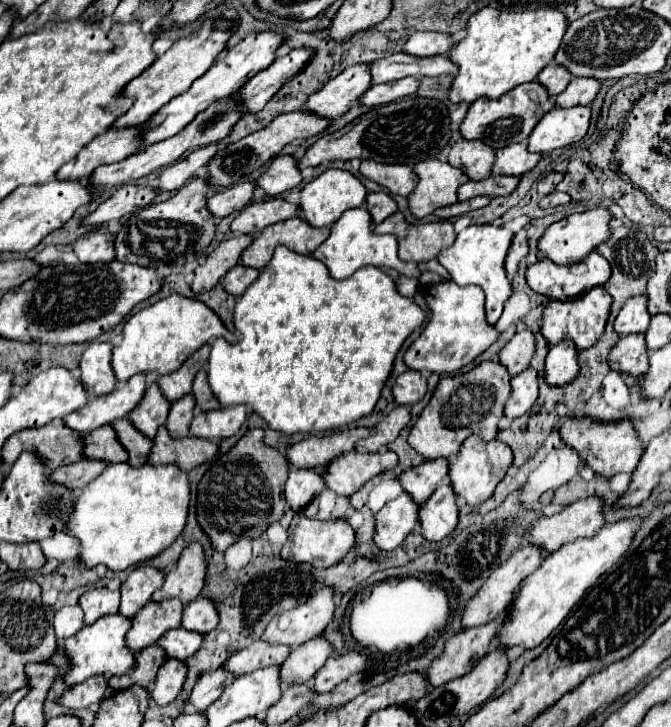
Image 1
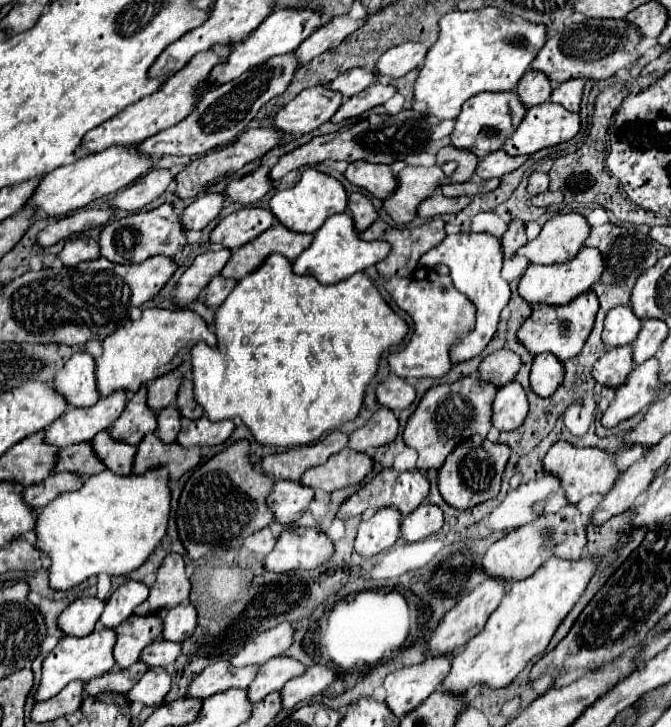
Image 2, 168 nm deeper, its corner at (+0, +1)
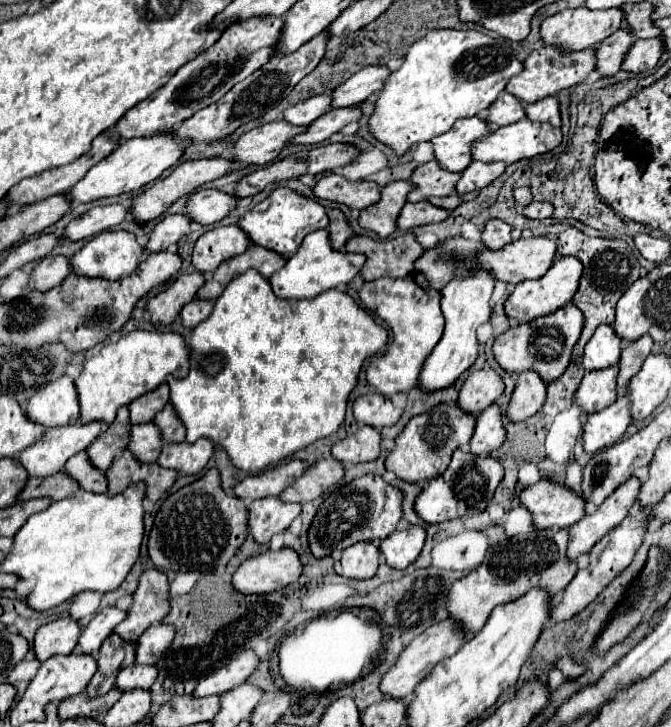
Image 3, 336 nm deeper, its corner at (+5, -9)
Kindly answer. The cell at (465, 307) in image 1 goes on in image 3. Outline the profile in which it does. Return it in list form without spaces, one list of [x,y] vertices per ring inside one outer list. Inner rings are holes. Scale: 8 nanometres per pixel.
[[[412,273],[402,279],[380,277],[376,281],[364,283],[364,287],[360,289],[360,299],[364,307],[374,311],[378,317],[382,317],[392,329],[392,339],[388,343],[386,353],[374,359],[366,369],[368,383],[374,385],[376,391],[386,397],[398,391],[410,391],[418,387],[422,365],[436,347],[436,343],[440,341],[444,331],[440,293],[428,287],[426,277],[422,277],[422,273]]]

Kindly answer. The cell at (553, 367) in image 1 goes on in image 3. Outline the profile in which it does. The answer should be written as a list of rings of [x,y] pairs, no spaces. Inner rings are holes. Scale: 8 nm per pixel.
[[[524,371],[518,375],[516,389],[506,411],[510,421],[524,421],[538,413],[546,401],[546,383],[536,371]]]

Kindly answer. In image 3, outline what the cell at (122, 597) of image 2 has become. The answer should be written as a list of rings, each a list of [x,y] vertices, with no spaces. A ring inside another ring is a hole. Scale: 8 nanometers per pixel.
[[[106,607],[102,609],[82,631],[80,635],[80,641],[78,641],[78,647],[82,653],[90,653],[90,655],[96,655],[98,653],[98,647],[102,645],[102,639],[106,639],[114,627],[118,623],[122,623],[122,619],[126,619],[126,611],[118,609],[118,607]]]

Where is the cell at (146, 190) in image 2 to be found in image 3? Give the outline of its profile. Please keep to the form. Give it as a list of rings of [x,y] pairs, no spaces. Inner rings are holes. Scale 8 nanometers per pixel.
[[[110,203],[110,205],[100,205],[84,215],[76,217],[70,221],[70,225],[62,231],[62,235],[70,241],[78,241],[84,237],[92,237],[96,233],[102,233],[118,223],[122,223],[126,217],[130,217],[130,205],[120,205],[120,203]]]

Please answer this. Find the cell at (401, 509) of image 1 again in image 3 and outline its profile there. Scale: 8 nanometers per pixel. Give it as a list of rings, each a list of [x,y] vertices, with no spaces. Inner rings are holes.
[[[356,543],[354,547],[348,547],[342,551],[342,555],[336,559],[336,573],[352,579],[368,579],[378,569],[378,543]]]

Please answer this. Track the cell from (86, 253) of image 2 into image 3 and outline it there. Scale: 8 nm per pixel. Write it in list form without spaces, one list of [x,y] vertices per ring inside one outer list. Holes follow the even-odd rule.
[[[48,255],[46,259],[42,259],[38,263],[38,267],[32,273],[32,289],[48,291],[48,289],[64,283],[64,279],[72,273],[74,271],[70,271],[70,259],[68,257]]]

